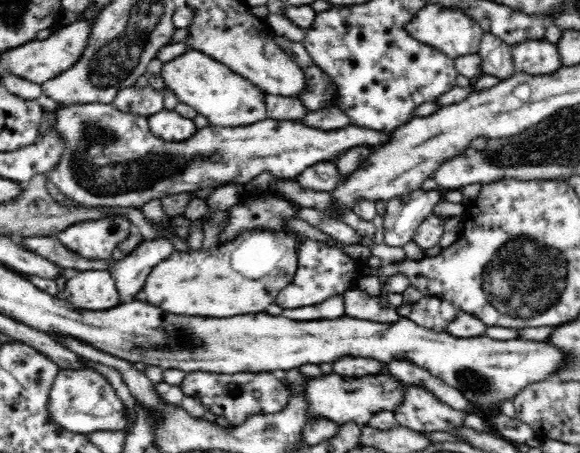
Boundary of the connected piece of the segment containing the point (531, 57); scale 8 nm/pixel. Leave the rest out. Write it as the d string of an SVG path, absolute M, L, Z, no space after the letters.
M525 40L510 46L517 72L532 76L549 75L562 65L556 44L543 40Z

